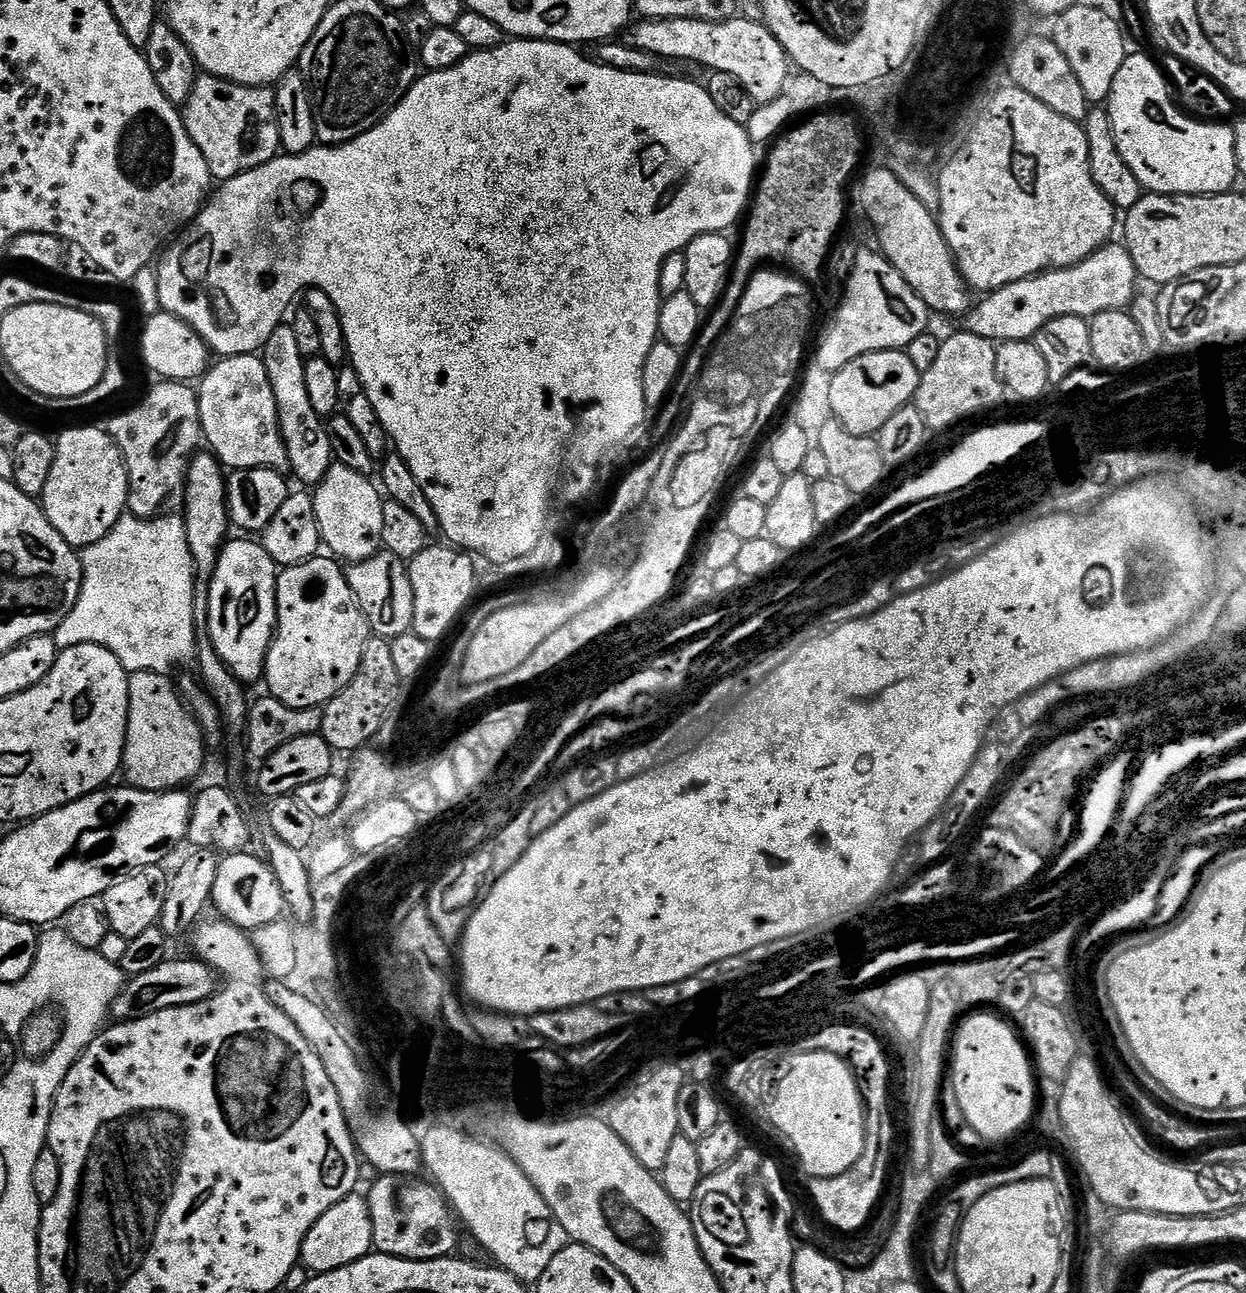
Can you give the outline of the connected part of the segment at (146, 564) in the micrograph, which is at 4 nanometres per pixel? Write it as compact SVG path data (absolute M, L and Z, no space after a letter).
M125 514L102 539L83 549L82 563L84 581L80 587L78 602L54 633L57 649L97 644L110 650L110 654L114 654L114 658L118 658L118 662L122 662L122 666L130 674L153 672L168 676L179 664L191 665L195 661L196 567L190 554L183 515L173 514L160 516L157 520L143 520Z

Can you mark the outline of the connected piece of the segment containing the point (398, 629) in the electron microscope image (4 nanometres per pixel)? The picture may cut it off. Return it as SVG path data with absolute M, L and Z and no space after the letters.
M381 550L370 558L349 563L346 568L346 575L350 590L356 596L369 629L375 635L391 638L412 631L412 623L414 622L414 586L410 586L410 574L405 561L399 560L394 554Z

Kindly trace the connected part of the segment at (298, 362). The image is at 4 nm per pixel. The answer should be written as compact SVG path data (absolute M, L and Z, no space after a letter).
M281 322L274 334L270 334L262 349L262 359L270 378L270 386L274 390L280 433L288 455L288 468L302 483L318 485L322 478L326 478L334 459L325 421L314 410L310 403L310 394L306 391L306 358L302 350L298 350L298 341L291 323Z

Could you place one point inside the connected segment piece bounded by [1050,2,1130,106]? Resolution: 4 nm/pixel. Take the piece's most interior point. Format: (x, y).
(1093, 43)

